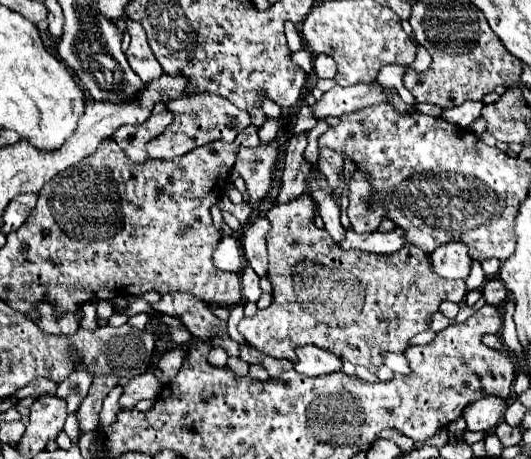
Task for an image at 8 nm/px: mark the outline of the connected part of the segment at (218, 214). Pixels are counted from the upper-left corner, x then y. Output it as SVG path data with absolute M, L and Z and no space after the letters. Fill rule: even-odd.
M217 204L211 208L211 215L214 225L217 227L217 229L219 229L219 231L221 231L222 237L231 236L233 232L225 223L222 216L222 211Z

